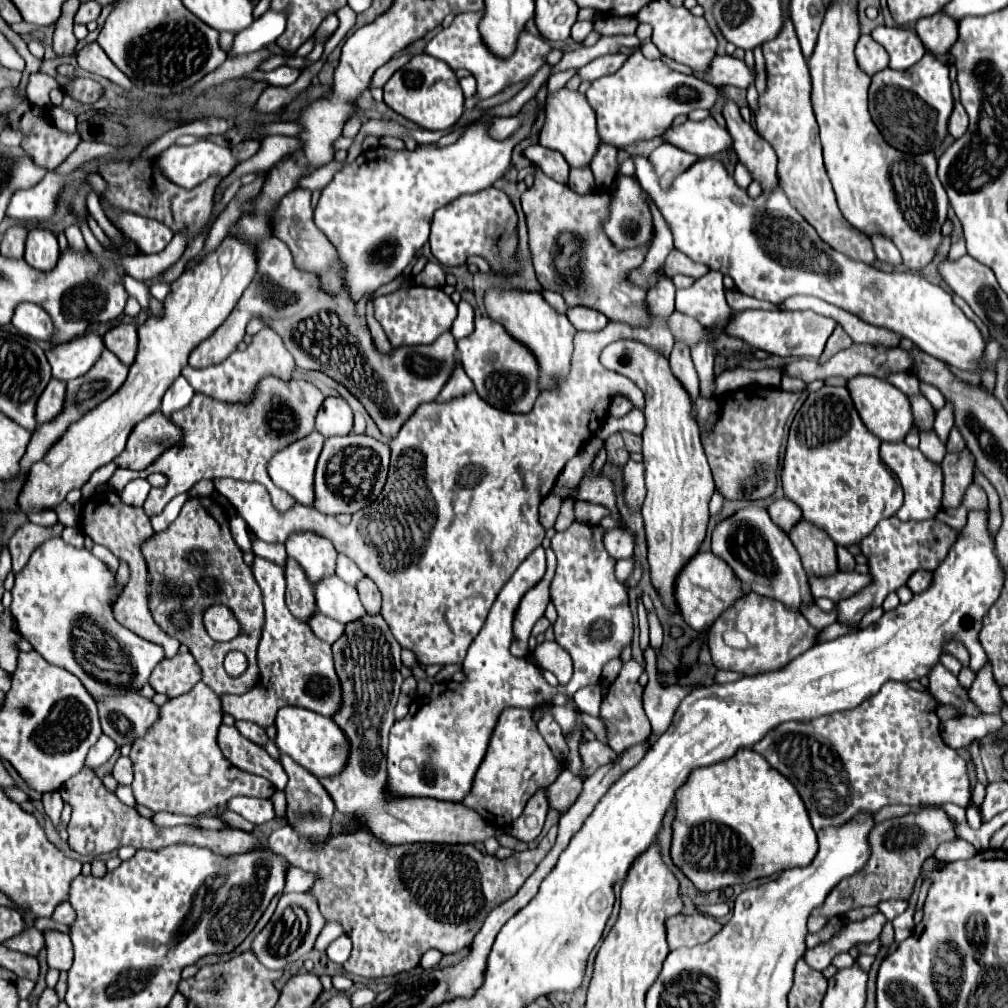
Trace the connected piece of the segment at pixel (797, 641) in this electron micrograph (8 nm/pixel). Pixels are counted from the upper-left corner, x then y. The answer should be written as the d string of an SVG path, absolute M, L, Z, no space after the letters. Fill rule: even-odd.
M750 591L748 595L744 595L740 603L734 603L732 607L728 607L728 611L724 611L724 615L720 615L720 619L716 619L716 623L710 627L708 633L708 647L716 669L736 671L750 677L750 675L760 675L760 673L786 667L792 659L796 659L812 645L816 645L818 635L820 631L814 629L798 609L784 607L784 603L776 599L768 599ZM724 631L744 633L748 639L748 647L740 651L730 649L722 641Z

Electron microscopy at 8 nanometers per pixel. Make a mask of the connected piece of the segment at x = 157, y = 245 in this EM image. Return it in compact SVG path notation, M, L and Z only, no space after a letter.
M120 211L116 215L116 225L118 229L128 235L142 253L160 253L172 239L172 231L154 219L144 219L140 215L134 215L130 211Z

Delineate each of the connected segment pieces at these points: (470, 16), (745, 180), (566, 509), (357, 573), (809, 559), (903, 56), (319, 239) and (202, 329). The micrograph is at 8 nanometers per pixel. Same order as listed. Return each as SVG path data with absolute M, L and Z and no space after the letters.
M480 11L480 13L460 13L460 15L456 15L454 21L450 23L450 27L448 27L448 29L442 29L442 31L428 43L428 47L426 47L426 53L428 53L428 55L432 55L432 57L436 57L436 59L440 59L440 61L444 61L444 63L448 63L450 69L454 69L454 71L456 71L456 69L468 69L468 71L476 77L476 81L478 81L478 91L476 91L476 95L474 95L472 99L466 99L466 103L464 103L466 109L476 107L478 101L488 99L488 97L504 91L506 87L520 83L522 79L534 77L534 73L546 63L546 61L544 61L546 53L552 49L542 37L530 35L528 31L522 31L514 55L508 57L508 59L498 59L498 57L494 57L494 55L486 49L486 45L484 45L482 39L480 39L480 33L478 33L478 21L480 21L480 19L482 19L482 11Z
M742 163L736 165L736 169L734 169L734 179L736 179L736 185L738 185L738 187L744 187L744 189L752 183L752 177L750 177L748 169L746 169Z
M562 499L560 515L558 515L556 525L554 525L556 531L564 531L564 529L568 529L574 523L574 507L572 507L572 503L574 501L570 501L570 499Z
M338 555L338 559L336 559L336 575L342 581L350 583L350 585L356 585L364 577L362 571L356 567L356 563L352 563L352 559L348 559L346 555Z
M800 519L788 537L794 543L808 575L832 575L838 571L836 543L824 529L808 523L806 519Z
M876 27L872 39L878 41L890 55L888 67L892 69L910 69L926 53L920 37L914 29L906 27Z
M296 187L296 191L292 191L292 195L284 197L284 203L280 203L280 207L276 207L276 235L278 239L282 239L284 243L288 243L294 263L298 269L306 269L306 271L318 271L324 283L324 289L328 291L344 291L344 285L338 277L338 259L336 259L336 249L332 247L332 243L322 235L322 231L316 227L314 219L312 219L312 207L310 207L310 191Z
M226 237L214 253L204 257L200 265L196 265L192 271L184 271L172 283L172 289L164 301L164 317L148 317L146 323L138 327L138 353L130 365L124 385L104 403L88 411L80 421L70 425L46 459L32 467L30 477L18 497L22 511L54 509L64 501L68 491L80 489L96 469L110 463L124 451L132 427L160 407L164 391L180 375L182 367L188 365L190 351L226 321L254 273L254 245L242 239Z

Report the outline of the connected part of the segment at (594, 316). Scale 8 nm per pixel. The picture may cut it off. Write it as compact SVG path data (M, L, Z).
M570 307L568 319L578 331L600 331L610 321L608 317L600 315L594 309L588 309L588 307Z

